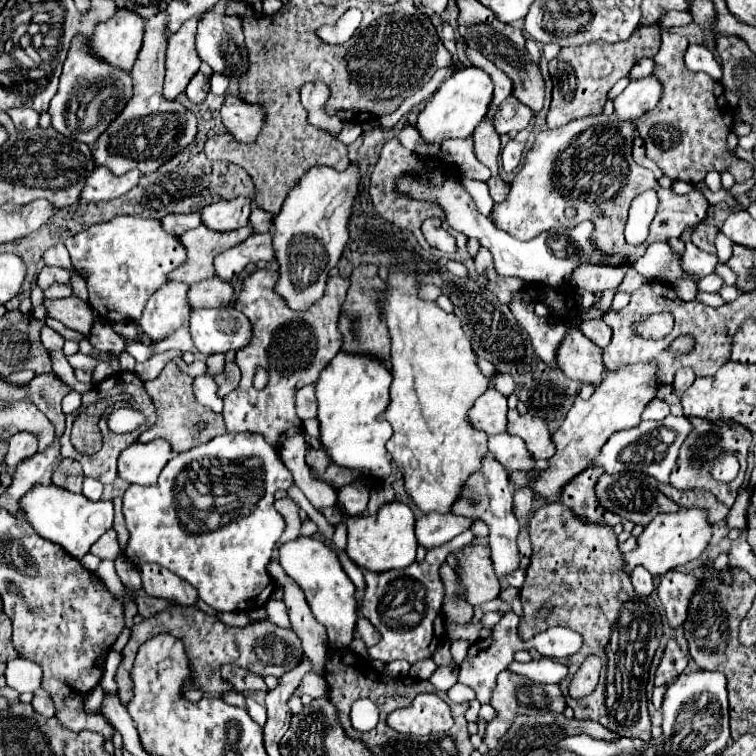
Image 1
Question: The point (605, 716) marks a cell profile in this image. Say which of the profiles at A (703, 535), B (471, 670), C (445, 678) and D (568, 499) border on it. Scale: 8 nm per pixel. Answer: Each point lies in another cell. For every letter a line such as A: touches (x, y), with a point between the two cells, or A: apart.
A: touches (622, 564)
B: touches (519, 633)
C: apart
D: touches (580, 519)

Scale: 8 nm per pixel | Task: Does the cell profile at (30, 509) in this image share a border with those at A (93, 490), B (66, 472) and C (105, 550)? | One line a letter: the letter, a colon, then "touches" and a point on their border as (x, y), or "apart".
A: touches (88, 498)
B: touches (66, 489)
C: touches (98, 538)

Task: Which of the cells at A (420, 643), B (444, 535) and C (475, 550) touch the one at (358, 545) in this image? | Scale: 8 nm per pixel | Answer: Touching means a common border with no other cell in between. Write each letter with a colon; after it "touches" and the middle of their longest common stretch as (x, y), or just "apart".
A: touches (389, 569)
B: touches (414, 531)
C: apart

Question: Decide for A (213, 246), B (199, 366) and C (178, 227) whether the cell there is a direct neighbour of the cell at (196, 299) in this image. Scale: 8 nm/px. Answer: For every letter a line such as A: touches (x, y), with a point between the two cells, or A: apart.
A: touches (202, 280)
B: apart
C: apart

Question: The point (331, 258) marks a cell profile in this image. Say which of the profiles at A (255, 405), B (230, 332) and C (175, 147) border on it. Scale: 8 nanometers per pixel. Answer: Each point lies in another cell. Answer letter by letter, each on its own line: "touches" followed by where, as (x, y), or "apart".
A: touches (285, 299)
B: apart
C: apart

